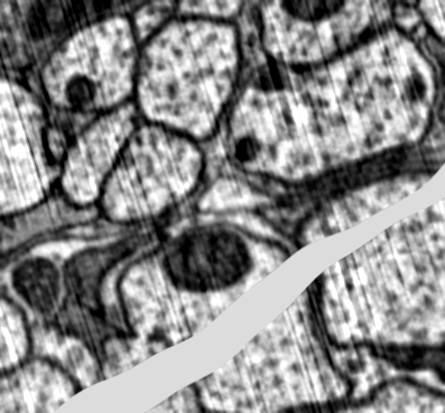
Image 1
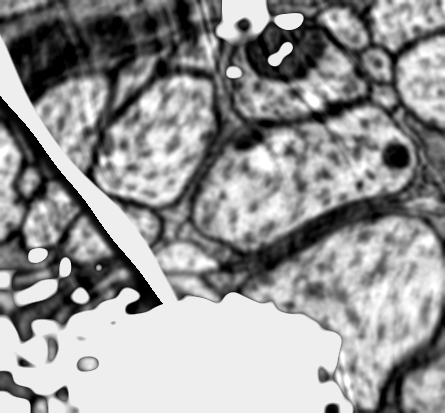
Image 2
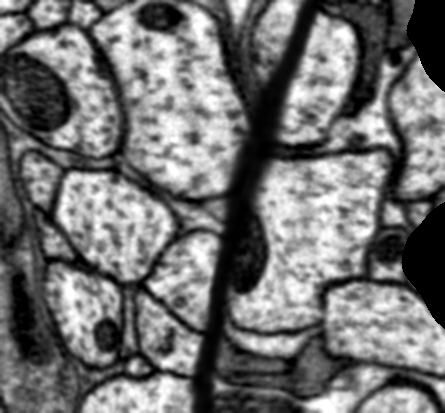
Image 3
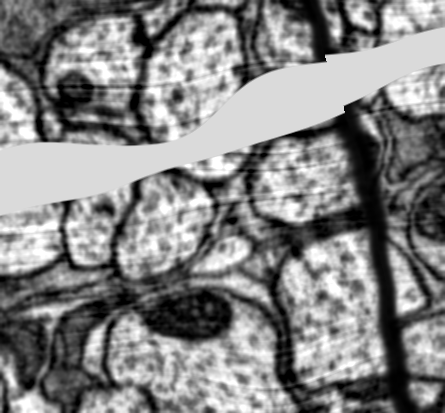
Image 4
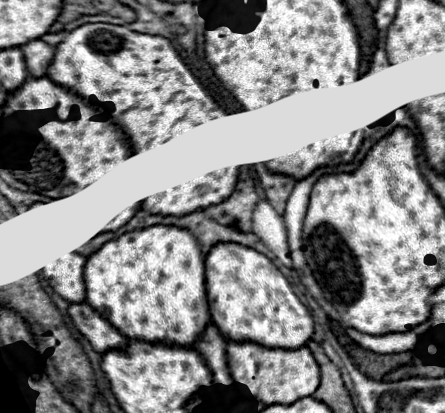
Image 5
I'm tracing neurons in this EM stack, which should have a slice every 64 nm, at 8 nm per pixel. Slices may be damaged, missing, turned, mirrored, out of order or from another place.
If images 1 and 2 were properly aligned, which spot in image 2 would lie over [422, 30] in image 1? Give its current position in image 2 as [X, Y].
[401, 110]

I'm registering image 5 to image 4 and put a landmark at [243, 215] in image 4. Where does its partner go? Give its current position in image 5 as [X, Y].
[229, 212]

